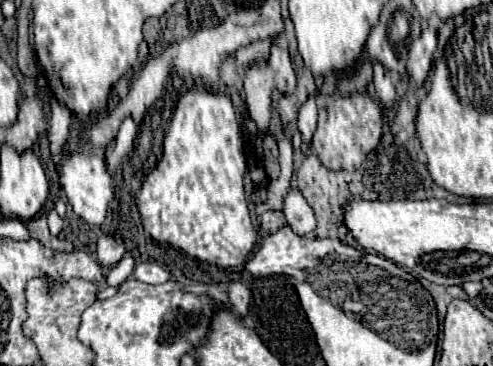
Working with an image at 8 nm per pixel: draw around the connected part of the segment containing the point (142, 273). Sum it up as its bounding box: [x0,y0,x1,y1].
[133,262,171,284]

